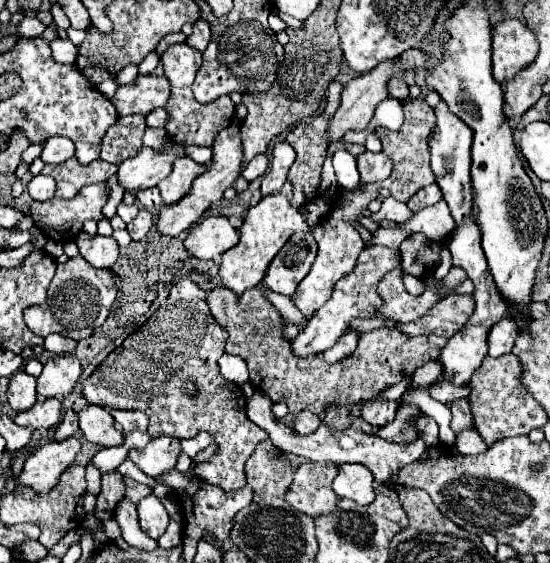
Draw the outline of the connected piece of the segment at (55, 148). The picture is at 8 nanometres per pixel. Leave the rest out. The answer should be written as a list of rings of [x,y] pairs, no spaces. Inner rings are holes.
[[[54,136],[54,138],[46,140],[44,150],[40,154],[40,160],[44,164],[60,164],[60,162],[72,158],[72,156],[74,156],[74,144],[72,144],[72,140]]]

